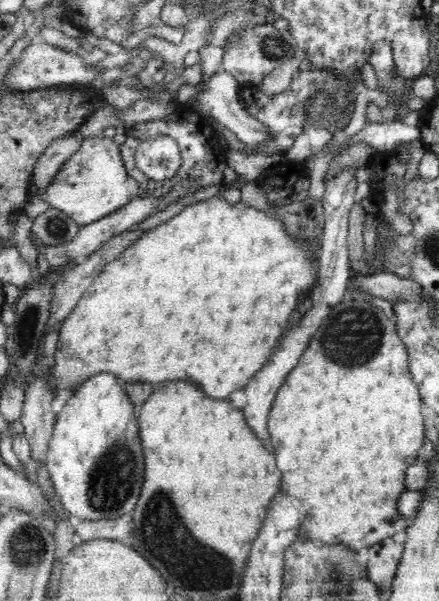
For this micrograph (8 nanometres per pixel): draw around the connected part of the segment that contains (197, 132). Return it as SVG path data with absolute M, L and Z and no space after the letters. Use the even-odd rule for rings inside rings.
M180 107L180 109L177 109L175 113L172 113L166 119L138 122L123 130L127 134L127 139L121 145L121 156L127 173L139 185L137 188L137 197L167 194L171 190L171 187L174 187L174 184L180 183L182 179L186 179L189 176L201 179L201 183L203 183L202 187L225 183L224 169L228 166L226 163L228 149L226 150L225 147L220 147L217 130L208 125L204 117L197 112L186 111L184 107ZM162 135L171 137L179 145L179 150L181 151L181 167L178 173L174 177L164 179L164 181L146 181L144 179L146 175L134 175L134 168L138 167L135 161L137 147L147 139Z

